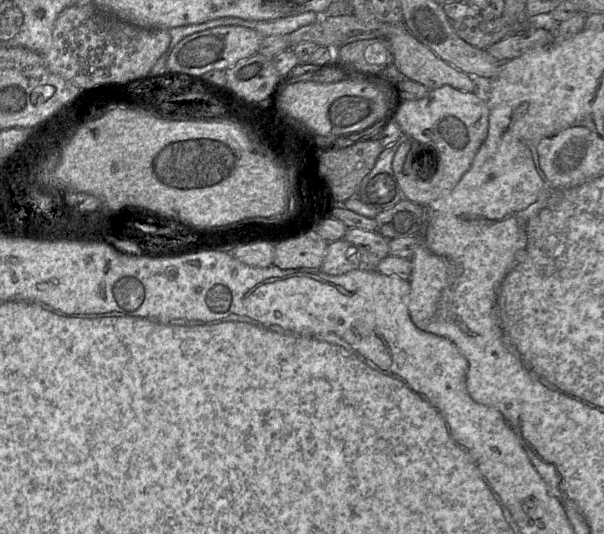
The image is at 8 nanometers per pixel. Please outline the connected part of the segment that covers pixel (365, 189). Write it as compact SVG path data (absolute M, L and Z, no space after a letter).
M406 134L384 148L373 169L366 175L356 190L361 202L376 210L388 209L403 199L403 194L395 178L392 162L398 149L407 146L414 149L414 139Z

